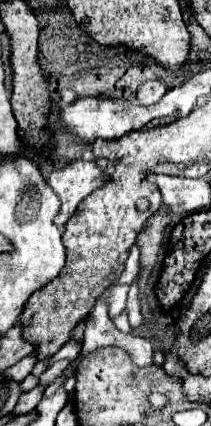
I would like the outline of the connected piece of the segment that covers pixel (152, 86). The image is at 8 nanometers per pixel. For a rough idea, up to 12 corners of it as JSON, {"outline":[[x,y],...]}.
{"outline":[[146,81],[136,91],[140,105],[154,105],[168,89]]}

